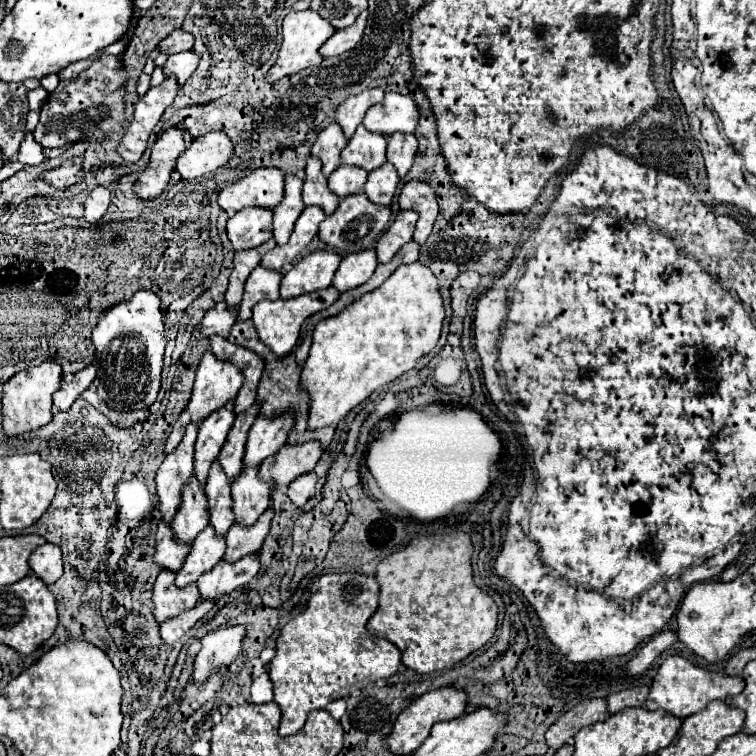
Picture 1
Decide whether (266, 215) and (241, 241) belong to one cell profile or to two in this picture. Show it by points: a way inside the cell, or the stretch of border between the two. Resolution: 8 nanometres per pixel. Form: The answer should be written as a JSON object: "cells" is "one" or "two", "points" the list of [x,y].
{"cells":"one","points":[[254,228]]}

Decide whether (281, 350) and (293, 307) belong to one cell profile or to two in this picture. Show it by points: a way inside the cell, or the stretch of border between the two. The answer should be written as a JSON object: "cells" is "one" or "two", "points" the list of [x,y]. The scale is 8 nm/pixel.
{"cells":"one","points":[[296,322]]}

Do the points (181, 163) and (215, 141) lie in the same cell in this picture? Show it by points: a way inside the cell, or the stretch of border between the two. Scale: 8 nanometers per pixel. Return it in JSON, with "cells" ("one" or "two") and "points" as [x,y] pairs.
{"cells":"one","points":[[202,157]]}

